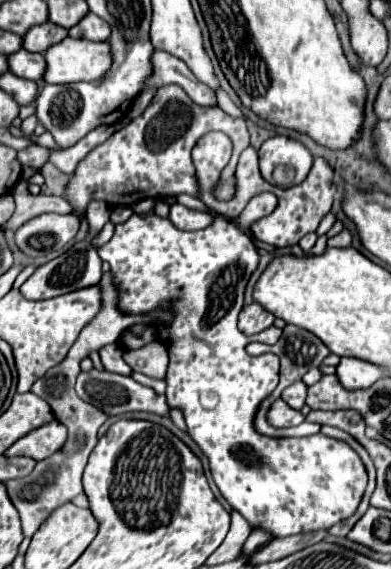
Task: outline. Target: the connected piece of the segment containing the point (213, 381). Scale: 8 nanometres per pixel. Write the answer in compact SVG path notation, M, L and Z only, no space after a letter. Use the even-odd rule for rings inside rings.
M149 213L145 217L141 215L131 215L125 223L121 225L115 225L115 233L111 237L109 243L101 245L99 247L99 257L103 261L107 261L111 265L111 279L113 279L113 285L117 287L117 293L119 293L119 311L125 313L125 315L137 315L137 313L149 313L149 311L155 311L157 307L161 309L171 309L173 311L173 317L169 321L159 321L155 325L155 329L159 329L159 337L163 345L167 345L169 349L169 371L167 371L167 403L171 409L179 409L185 417L185 423L187 423L187 429L189 429L189 435L193 437L193 441L199 445L199 449L203 451L203 455L209 459L209 469L211 469L211 475L213 475L213 481L215 485L219 487L223 499L231 505L231 509L239 511L253 527L257 529L265 529L269 531L273 537L289 537L289 535L297 535L297 533L303 533L303 531L319 531L319 529L327 529L331 525L335 525L337 521L343 521L347 517L351 517L363 497L363 491L367 487L367 471L359 459L359 455L343 441L337 441L337 439L331 439L331 437L325 437L323 433L317 433L317 435L311 435L311 437L301 437L301 439L295 439L295 437L285 437L285 439L273 439L273 437L263 437L259 435L255 429L253 429L253 417L255 417L255 411L259 407L259 403L277 387L279 383L279 357L273 355L273 353L265 353L265 355L259 355L259 357L251 357L245 347L251 343L251 341L263 341L263 343L277 343L277 339L281 337L281 329L277 327L271 327L271 329L265 329L261 331L259 335L243 335L239 329L237 329L237 315L243 307L243 299L245 299L245 287L247 287L247 281L251 279L253 271L257 269L259 265L259 253L257 253L257 247L253 245L253 241L243 235L239 229L235 229L231 223L227 223L225 219L221 217L215 217L213 223L201 231L181 231L177 227L173 227L173 223L169 219L161 219L157 217L155 213Z

